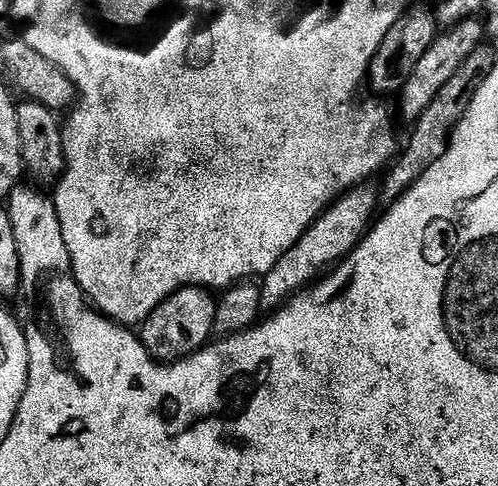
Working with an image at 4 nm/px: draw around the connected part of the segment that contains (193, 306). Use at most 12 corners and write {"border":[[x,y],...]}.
{"border":[[201,286],[168,296],[140,327],[157,362],[211,341],[218,298]]}

